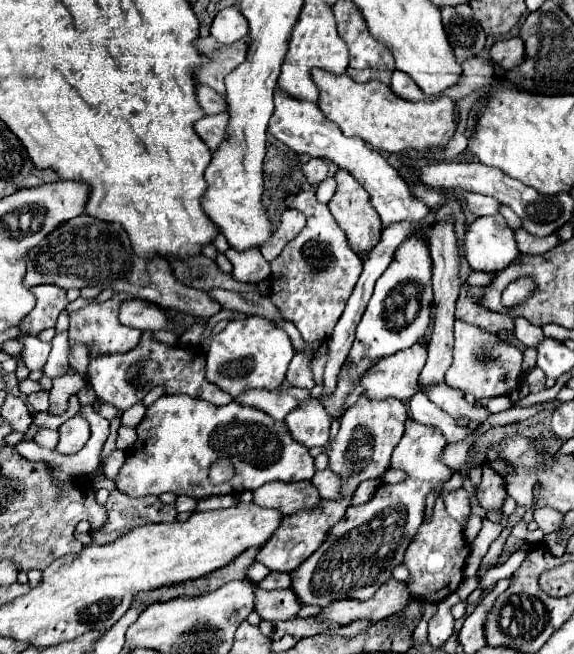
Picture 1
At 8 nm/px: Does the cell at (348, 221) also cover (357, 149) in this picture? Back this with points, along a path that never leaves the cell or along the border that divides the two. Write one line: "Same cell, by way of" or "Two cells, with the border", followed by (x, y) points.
Two cells, with the border (339, 169), (344, 169), (351, 173), (363, 186), (363, 189), (367, 191), (371, 205), (379, 214), (384, 227)

